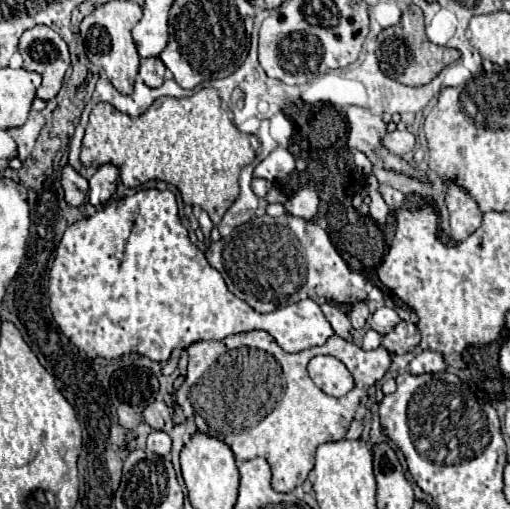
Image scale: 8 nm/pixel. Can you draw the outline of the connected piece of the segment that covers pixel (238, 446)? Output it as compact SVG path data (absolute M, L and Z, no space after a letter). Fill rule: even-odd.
M265 330L231 334L221 342L193 342L193 346L187 348L187 354L189 354L189 370L185 382L177 388L177 396L187 398L191 402L197 430L213 438L221 438L233 450L237 460L251 460L255 456L263 456L271 466L273 472L271 484L277 492L291 492L295 486L307 480L307 474L315 464L315 450L319 444L345 438L349 424L355 416L355 410L361 402L361 388L363 396L367 396L369 388L385 376L391 364L391 354L383 346L365 352L361 346L347 342L339 336L329 338L329 342L325 342L323 346L313 346L309 350L289 354L281 350L273 340L273 336ZM317 354L333 354L349 368L349 372L355 378L355 388L347 396L341 398L327 396L307 376L307 362Z

